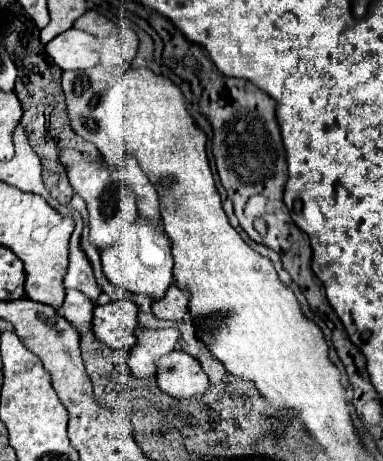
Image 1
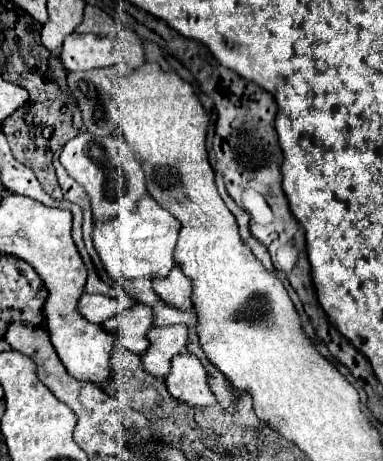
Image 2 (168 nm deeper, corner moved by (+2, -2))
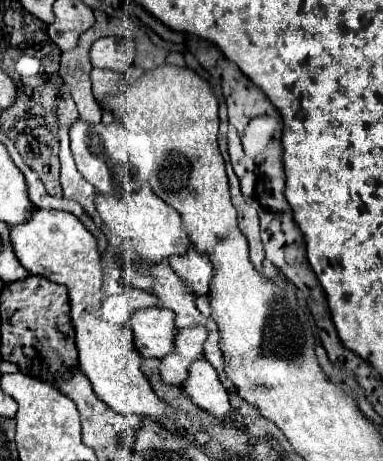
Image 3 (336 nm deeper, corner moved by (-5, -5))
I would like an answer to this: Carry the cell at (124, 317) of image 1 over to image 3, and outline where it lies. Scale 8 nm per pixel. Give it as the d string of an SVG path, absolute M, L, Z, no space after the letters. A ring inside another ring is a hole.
M161 307L139 309L131 315L133 341L143 357L161 359L171 353L173 337L177 333L173 319L175 313Z

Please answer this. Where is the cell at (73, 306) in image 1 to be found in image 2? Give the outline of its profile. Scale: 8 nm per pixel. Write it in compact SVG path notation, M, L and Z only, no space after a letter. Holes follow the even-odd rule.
M84 294L78 302L78 310L84 314L84 318L88 318L90 322L102 324L108 318L112 318L114 314L134 306L136 300L130 298L128 294L120 294L118 298L112 296L102 296L102 294Z

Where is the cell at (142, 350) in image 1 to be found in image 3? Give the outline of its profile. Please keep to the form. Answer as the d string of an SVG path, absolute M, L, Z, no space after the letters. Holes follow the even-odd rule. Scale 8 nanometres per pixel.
M205 327L179 329L175 335L173 353L161 359L161 379L169 385L181 385L187 377L187 367L191 361L203 355L203 341L207 339Z

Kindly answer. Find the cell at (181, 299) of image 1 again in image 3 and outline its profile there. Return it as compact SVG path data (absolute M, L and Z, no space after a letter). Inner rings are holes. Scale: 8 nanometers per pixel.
M189 249L181 257L171 257L169 265L171 269L175 269L175 273L179 273L179 277L183 277L183 283L187 285L187 289L191 289L191 293L207 295L209 281L213 277L213 265L207 255Z

